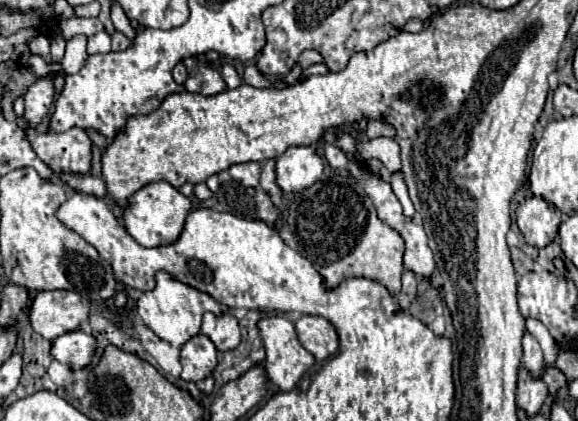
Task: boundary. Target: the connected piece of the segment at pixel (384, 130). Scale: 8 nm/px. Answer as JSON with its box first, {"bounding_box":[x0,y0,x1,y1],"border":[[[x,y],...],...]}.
{"bounding_box":[365,121,395,139],"border":[[[369,121],[367,129],[365,129],[365,137],[367,139],[375,139],[375,137],[395,137],[395,129],[391,125],[385,125],[381,121]]]}

